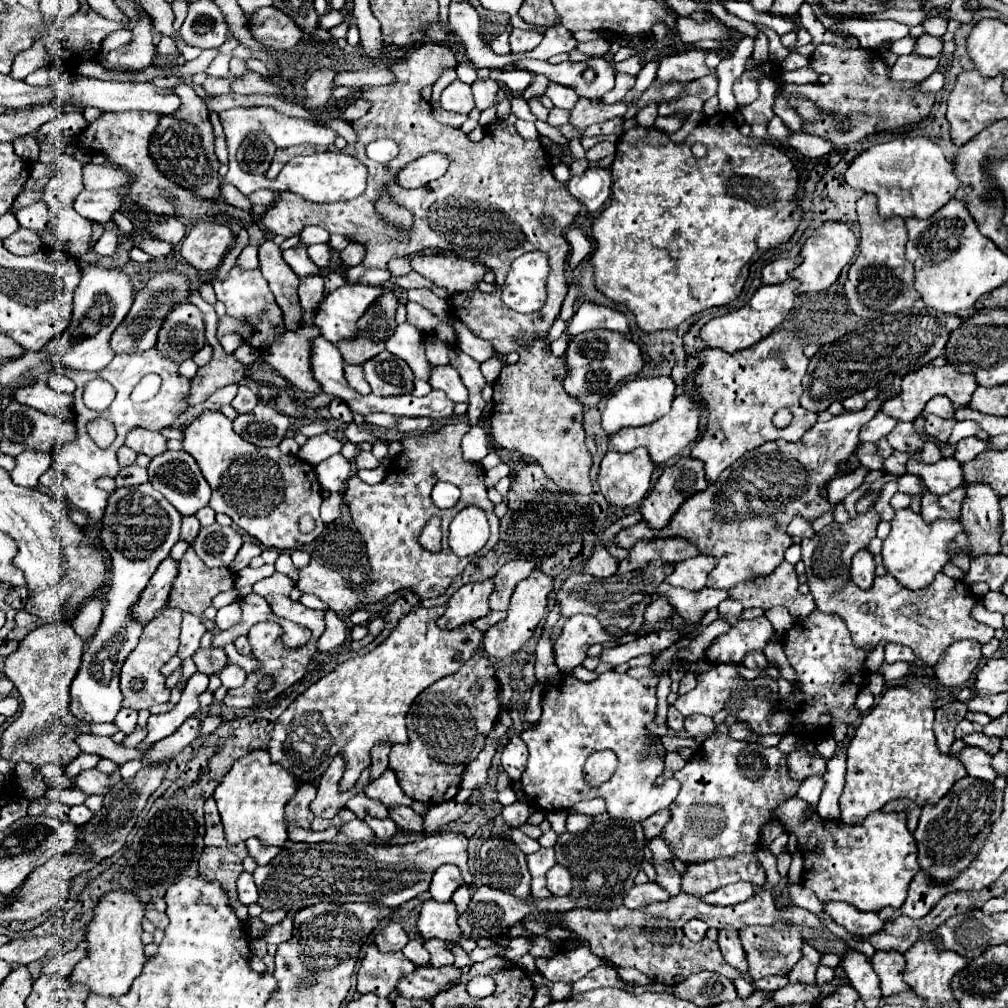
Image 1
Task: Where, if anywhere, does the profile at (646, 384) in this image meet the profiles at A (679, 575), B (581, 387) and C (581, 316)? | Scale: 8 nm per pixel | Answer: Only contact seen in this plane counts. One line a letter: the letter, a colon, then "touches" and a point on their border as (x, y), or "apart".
A: apart
B: touches (616, 388)
C: apart

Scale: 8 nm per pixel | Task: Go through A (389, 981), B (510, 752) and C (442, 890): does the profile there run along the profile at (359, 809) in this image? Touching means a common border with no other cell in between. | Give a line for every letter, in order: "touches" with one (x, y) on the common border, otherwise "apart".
A: apart
B: apart
C: apart

